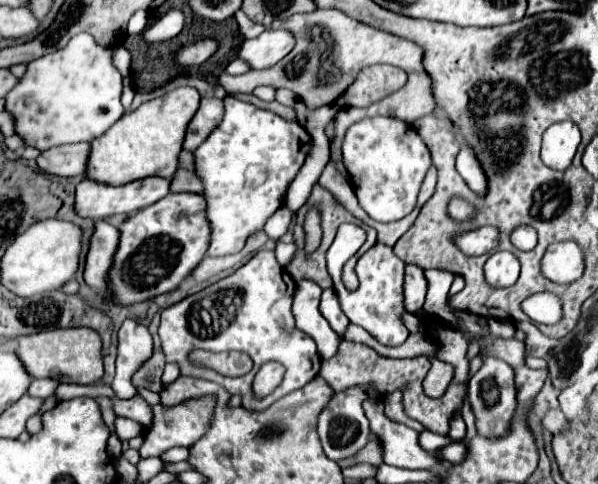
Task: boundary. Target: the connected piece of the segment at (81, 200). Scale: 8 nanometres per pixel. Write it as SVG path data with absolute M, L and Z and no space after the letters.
M144 177L144 179L136 179L128 185L100 185L98 181L92 179L82 179L76 187L76 213L80 217L90 217L90 219L102 219L102 217L110 217L114 213L134 213L138 209L144 209L156 201L160 201L166 193L168 193L168 181L164 177Z

